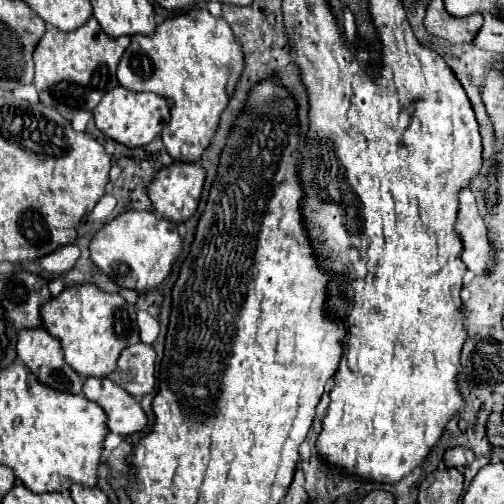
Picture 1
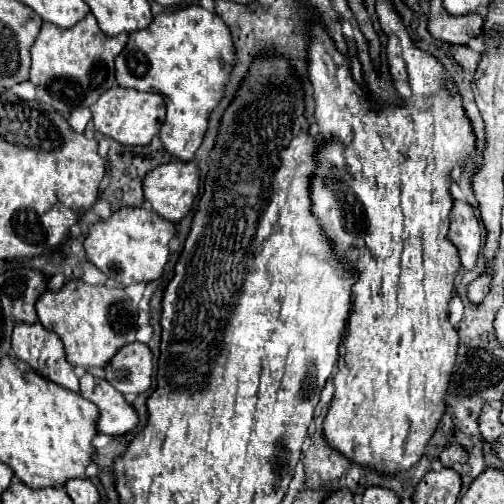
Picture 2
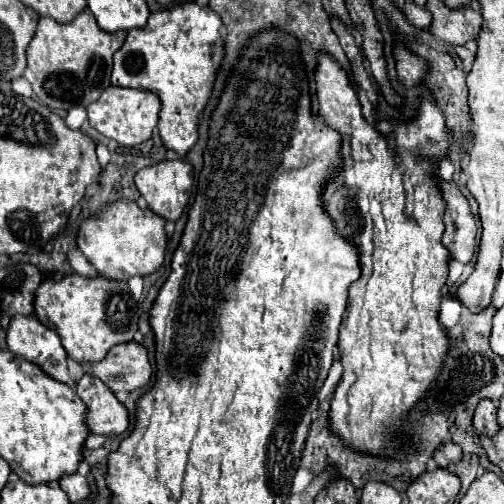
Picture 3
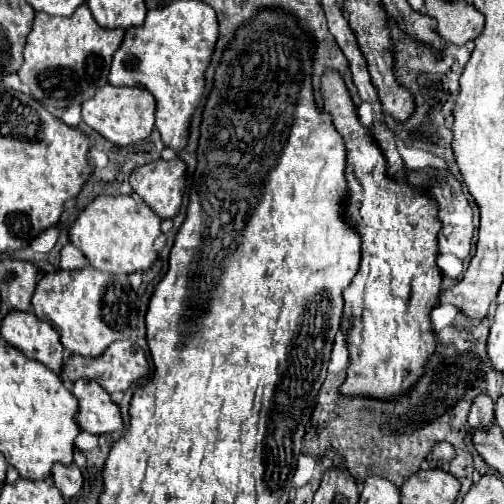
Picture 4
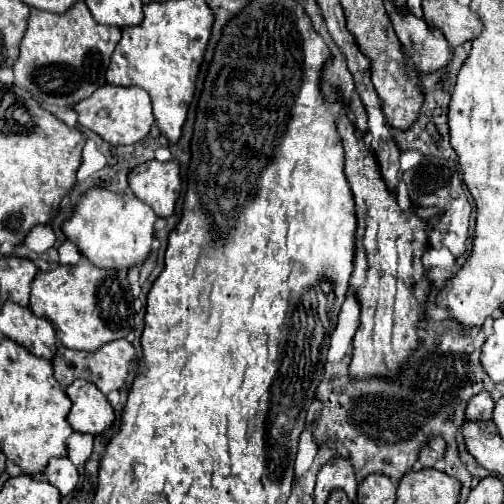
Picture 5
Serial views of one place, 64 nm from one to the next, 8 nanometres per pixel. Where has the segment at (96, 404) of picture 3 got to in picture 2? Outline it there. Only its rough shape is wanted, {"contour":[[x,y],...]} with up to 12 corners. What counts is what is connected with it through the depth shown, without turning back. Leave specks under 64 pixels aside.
{"contour":[[86,372],[80,396],[96,404],[96,430],[120,436],[138,424],[124,396]]}

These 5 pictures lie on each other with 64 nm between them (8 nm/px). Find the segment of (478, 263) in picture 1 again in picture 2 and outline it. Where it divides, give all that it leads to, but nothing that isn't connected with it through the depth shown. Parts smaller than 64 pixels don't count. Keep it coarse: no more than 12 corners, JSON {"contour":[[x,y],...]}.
{"contour":[[452,192],[448,240],[460,264],[472,270],[482,250],[482,230],[472,206]]}

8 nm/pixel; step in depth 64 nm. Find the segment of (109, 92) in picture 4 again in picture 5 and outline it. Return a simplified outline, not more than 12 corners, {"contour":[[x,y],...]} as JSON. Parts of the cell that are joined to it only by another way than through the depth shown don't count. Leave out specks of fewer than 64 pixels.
{"contour":[[100,86],[74,106],[106,142],[136,144],[154,122],[138,86]]}

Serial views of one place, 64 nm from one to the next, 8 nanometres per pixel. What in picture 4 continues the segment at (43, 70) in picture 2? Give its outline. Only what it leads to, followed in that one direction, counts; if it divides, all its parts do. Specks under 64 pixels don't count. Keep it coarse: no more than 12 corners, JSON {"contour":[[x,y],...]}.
{"contour":[[36,12],[18,76],[44,106],[108,84],[122,28]]}

